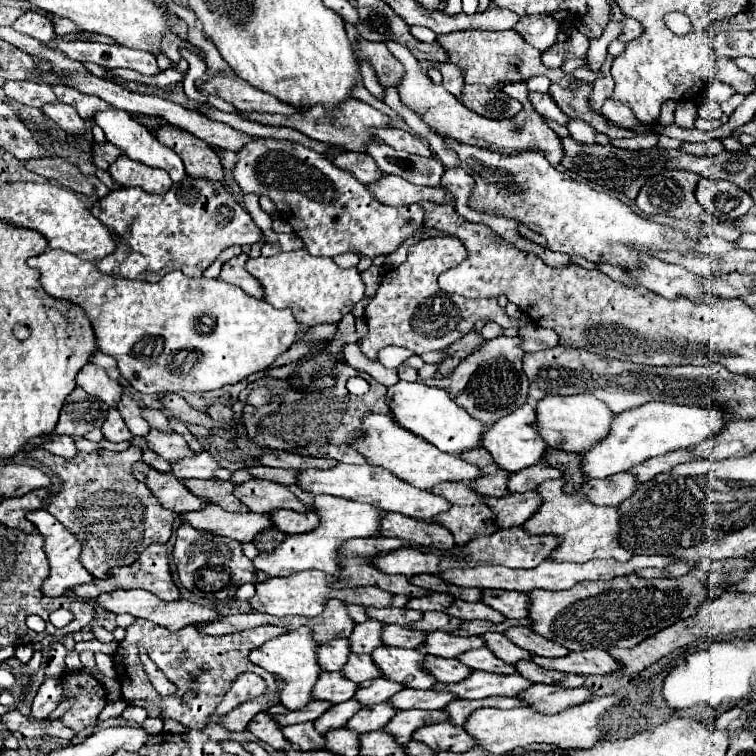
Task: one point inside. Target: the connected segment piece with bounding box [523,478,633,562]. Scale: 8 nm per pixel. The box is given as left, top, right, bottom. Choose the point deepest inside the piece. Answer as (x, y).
(586, 531)

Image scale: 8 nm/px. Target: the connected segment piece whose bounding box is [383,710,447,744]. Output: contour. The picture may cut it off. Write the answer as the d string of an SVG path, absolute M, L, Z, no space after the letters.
M401 710L399 716L395 716L395 720L391 720L391 724L387 724L387 728L383 730L391 732L391 736L399 740L399 744L407 744L417 728L427 724L439 724L445 720L445 710Z

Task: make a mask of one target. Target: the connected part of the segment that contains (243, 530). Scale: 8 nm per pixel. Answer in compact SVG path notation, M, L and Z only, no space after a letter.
M209 504L207 508L203 508L199 512L183 512L179 518L183 522L191 524L195 530L233 538L237 542L251 542L255 538L255 534L259 534L263 528L271 526L271 520L267 514L225 512L223 508L219 508L215 504Z

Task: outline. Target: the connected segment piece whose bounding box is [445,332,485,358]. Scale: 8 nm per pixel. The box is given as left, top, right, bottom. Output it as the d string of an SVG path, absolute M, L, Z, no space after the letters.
M469 332L467 336L459 338L455 344L451 344L451 348L445 348L445 352L449 354L449 358L465 358L469 356L475 348L479 348L485 340L477 334L477 332Z

